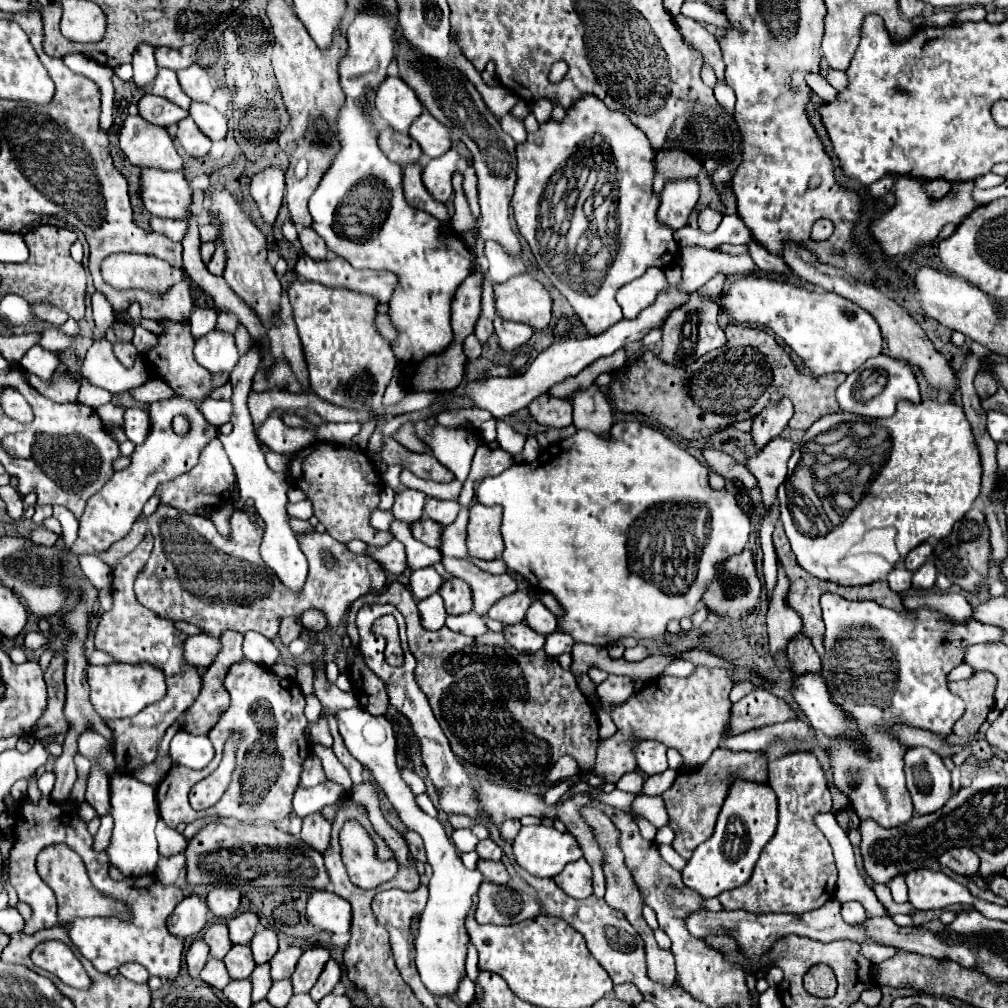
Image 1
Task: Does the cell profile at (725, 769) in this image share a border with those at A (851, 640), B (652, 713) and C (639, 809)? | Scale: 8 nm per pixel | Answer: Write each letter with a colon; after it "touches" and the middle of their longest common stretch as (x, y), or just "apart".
A: apart
B: touches (708, 759)
C: touches (665, 809)

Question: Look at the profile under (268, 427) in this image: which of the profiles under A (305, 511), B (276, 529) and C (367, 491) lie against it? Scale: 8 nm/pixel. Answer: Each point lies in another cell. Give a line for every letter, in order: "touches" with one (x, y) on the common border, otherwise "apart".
A: apart
B: touches (255, 436)
C: touches (304, 447)

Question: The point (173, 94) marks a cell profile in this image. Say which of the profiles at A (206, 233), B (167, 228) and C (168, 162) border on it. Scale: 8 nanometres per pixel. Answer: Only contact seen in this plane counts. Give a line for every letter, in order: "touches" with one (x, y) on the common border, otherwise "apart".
A: apart
B: apart
C: apart

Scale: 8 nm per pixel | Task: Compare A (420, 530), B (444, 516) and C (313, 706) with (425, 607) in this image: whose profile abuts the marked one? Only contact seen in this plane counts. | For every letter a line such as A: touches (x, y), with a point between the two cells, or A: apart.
A: apart
B: apart
C: apart

